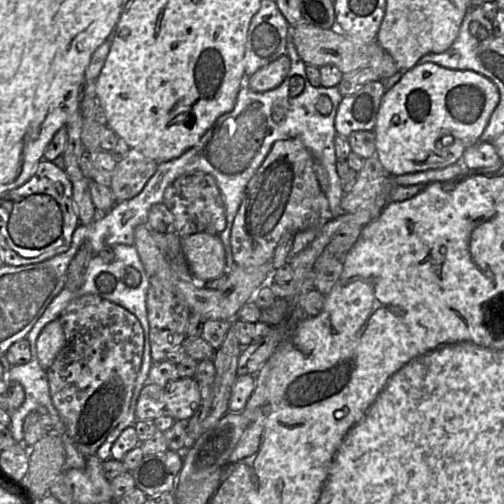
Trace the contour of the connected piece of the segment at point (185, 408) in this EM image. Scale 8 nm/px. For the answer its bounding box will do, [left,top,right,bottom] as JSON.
[164,377,200,422]

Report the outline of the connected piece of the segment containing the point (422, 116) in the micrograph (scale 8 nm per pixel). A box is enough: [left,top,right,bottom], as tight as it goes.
[375,62,499,176]

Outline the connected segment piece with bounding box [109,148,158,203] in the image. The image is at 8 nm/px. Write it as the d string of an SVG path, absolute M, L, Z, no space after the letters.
M130 148L126 156L117 162L109 187L116 203L138 195L157 167L157 162Z

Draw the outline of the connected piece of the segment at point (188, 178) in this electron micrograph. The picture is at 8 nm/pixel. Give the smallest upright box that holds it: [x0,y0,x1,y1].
[163,171,226,238]

